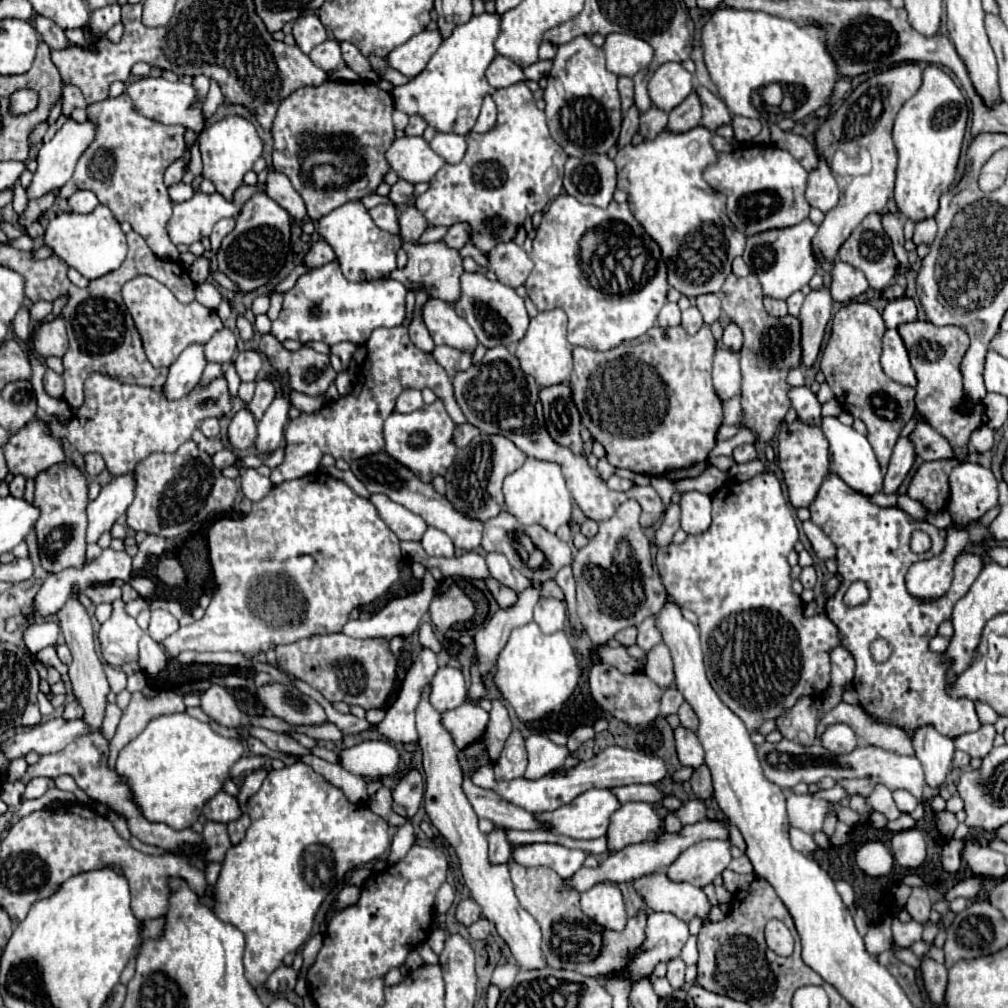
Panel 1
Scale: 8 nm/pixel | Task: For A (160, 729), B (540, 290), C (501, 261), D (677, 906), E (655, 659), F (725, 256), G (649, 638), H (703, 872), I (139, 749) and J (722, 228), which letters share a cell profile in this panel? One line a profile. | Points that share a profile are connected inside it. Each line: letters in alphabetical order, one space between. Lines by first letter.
A I
B
C
D
E
F J
G
H

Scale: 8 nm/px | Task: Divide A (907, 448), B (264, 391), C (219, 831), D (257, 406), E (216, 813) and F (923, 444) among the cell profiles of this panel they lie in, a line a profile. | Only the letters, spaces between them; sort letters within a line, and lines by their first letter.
A
B D
C
E
F

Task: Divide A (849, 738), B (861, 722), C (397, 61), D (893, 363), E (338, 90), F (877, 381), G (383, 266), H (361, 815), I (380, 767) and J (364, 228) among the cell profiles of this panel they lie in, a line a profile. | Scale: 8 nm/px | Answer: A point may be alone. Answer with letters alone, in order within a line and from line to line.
A
B
C
D
E
F
G J
H
I

